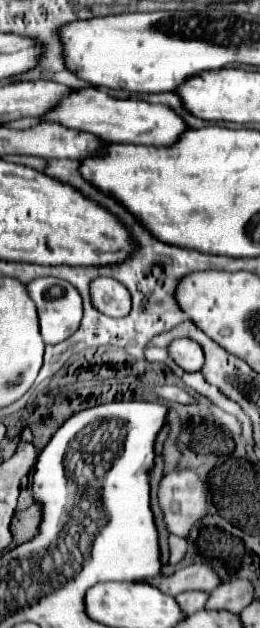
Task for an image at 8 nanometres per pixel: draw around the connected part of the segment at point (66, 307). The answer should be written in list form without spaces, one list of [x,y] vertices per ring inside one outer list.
[[[36,278],[34,282],[28,282],[26,288],[38,308],[40,334],[44,338],[44,344],[58,344],[70,338],[74,330],[78,330],[80,320],[82,320],[82,298],[70,282],[60,280],[60,278]]]

